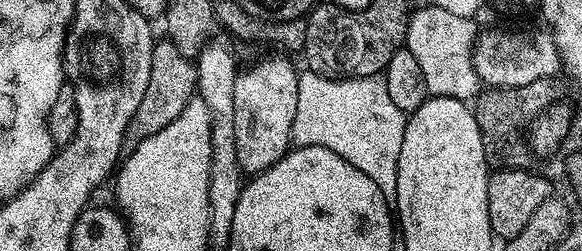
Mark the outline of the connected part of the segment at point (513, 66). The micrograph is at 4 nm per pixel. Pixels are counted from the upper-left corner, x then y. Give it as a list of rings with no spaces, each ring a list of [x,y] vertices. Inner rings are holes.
[[[484,29],[473,42],[473,66],[482,86],[510,89],[535,83],[535,79],[557,77],[562,72],[561,56],[550,30]]]

